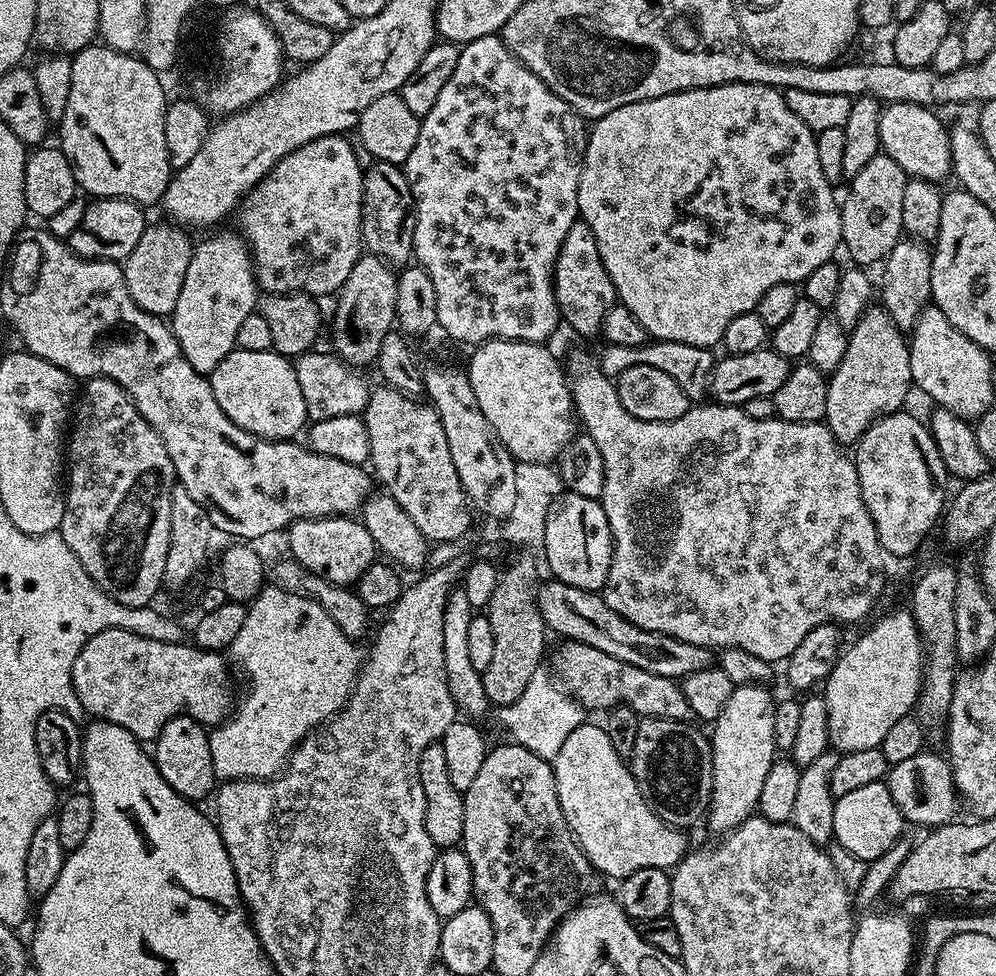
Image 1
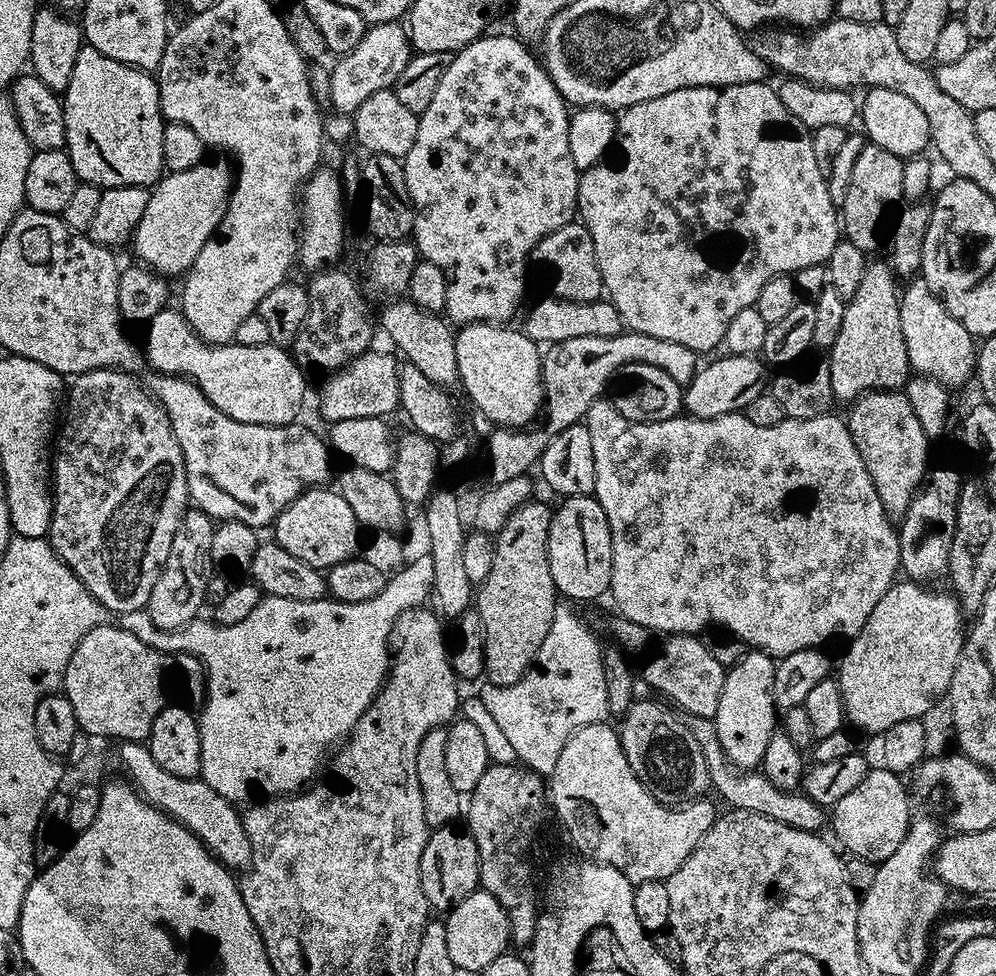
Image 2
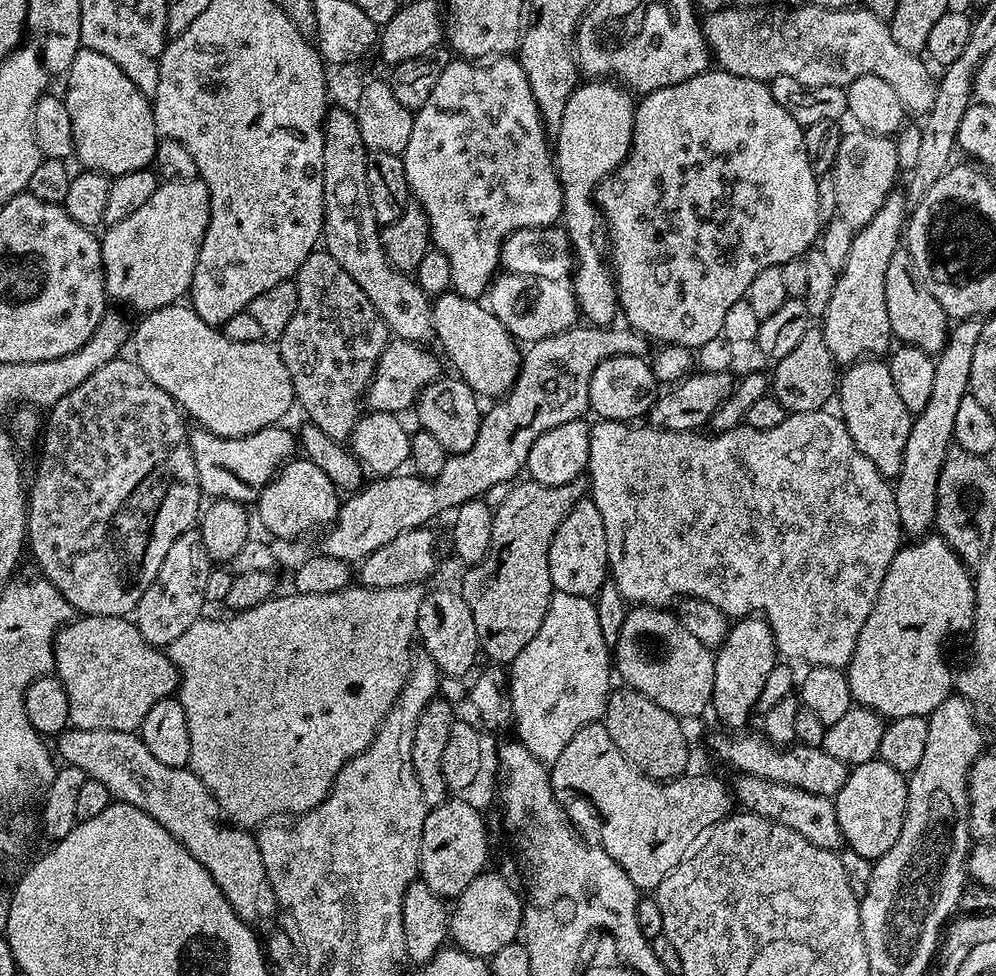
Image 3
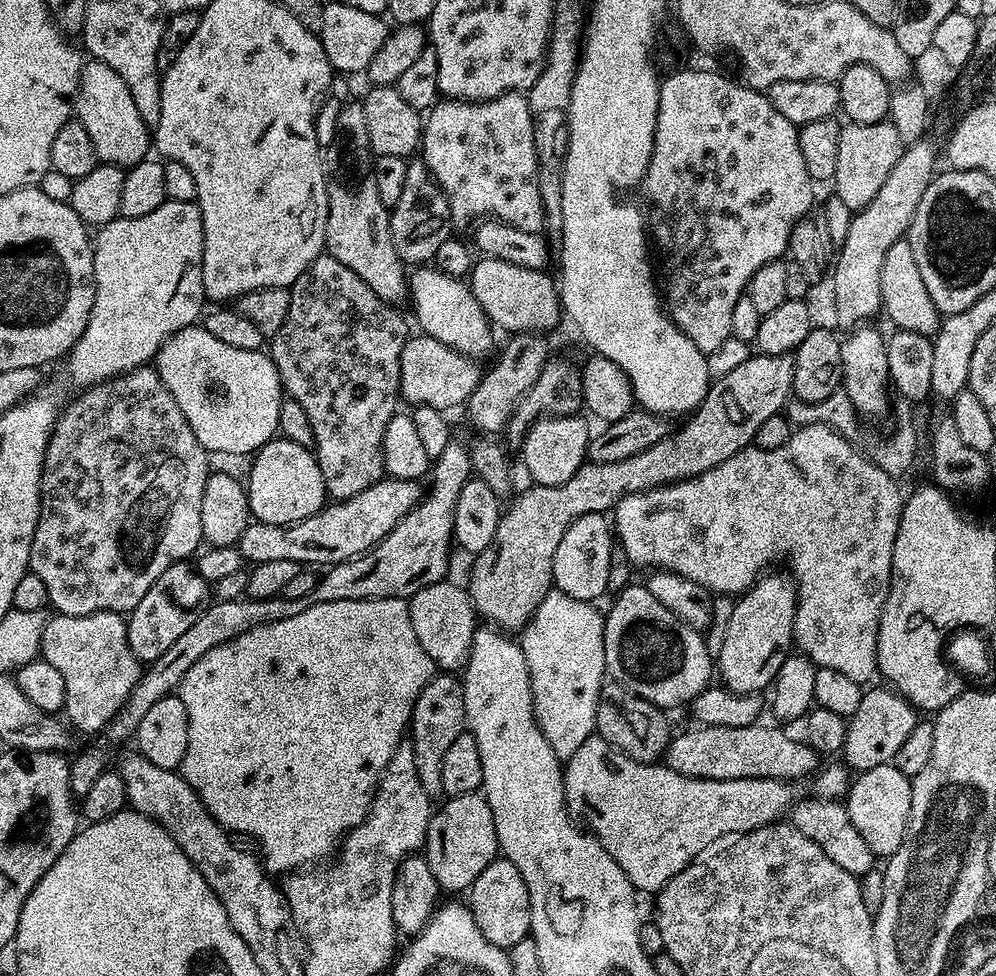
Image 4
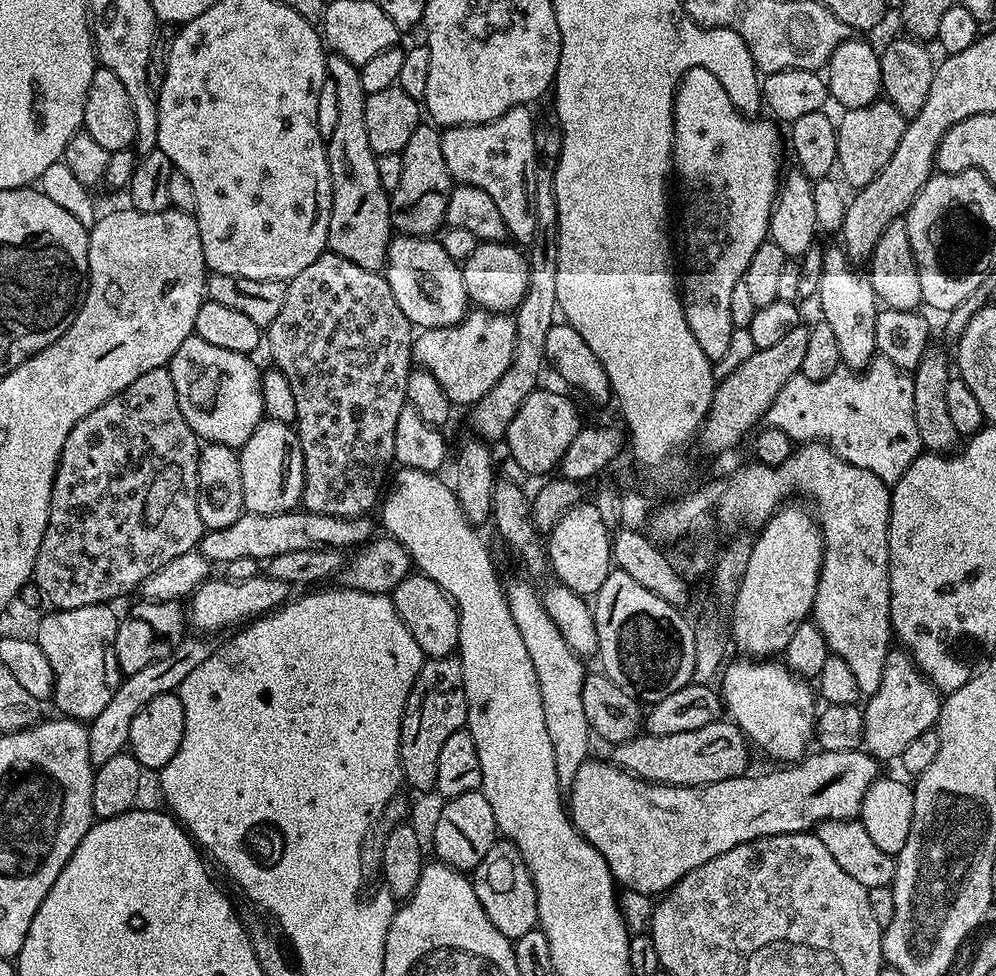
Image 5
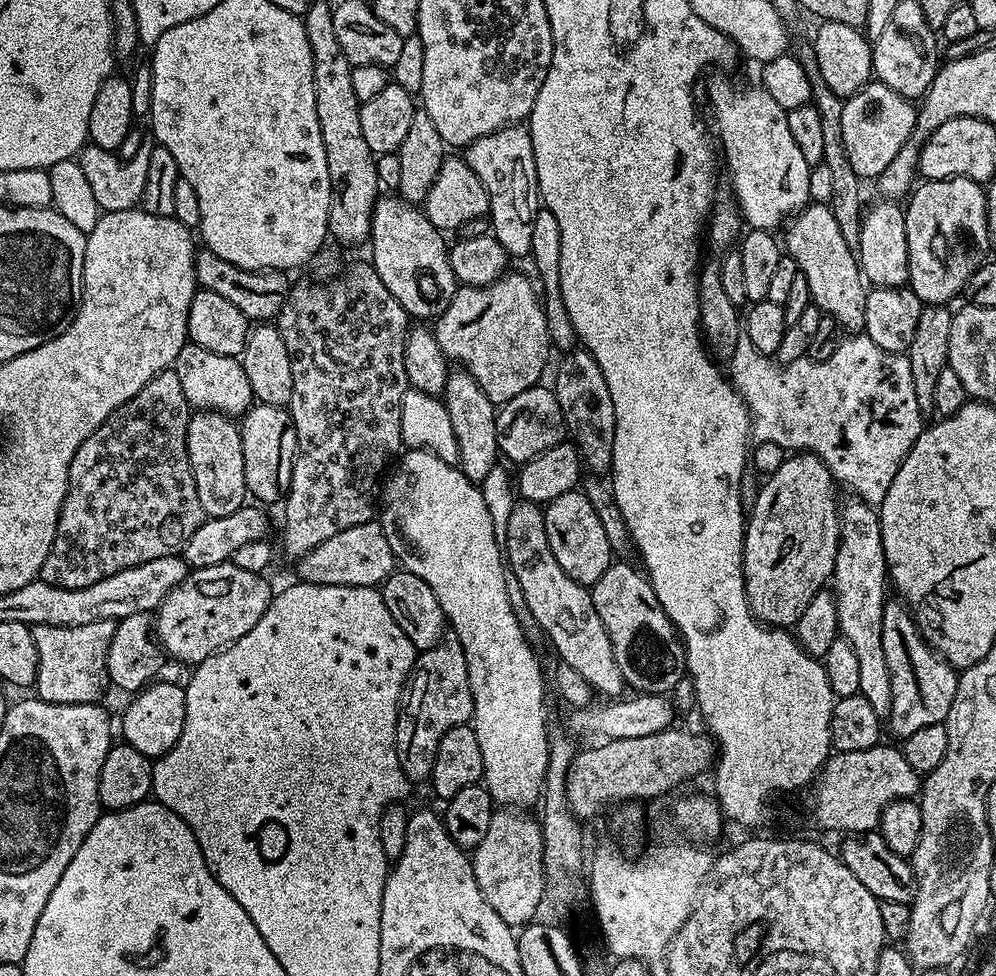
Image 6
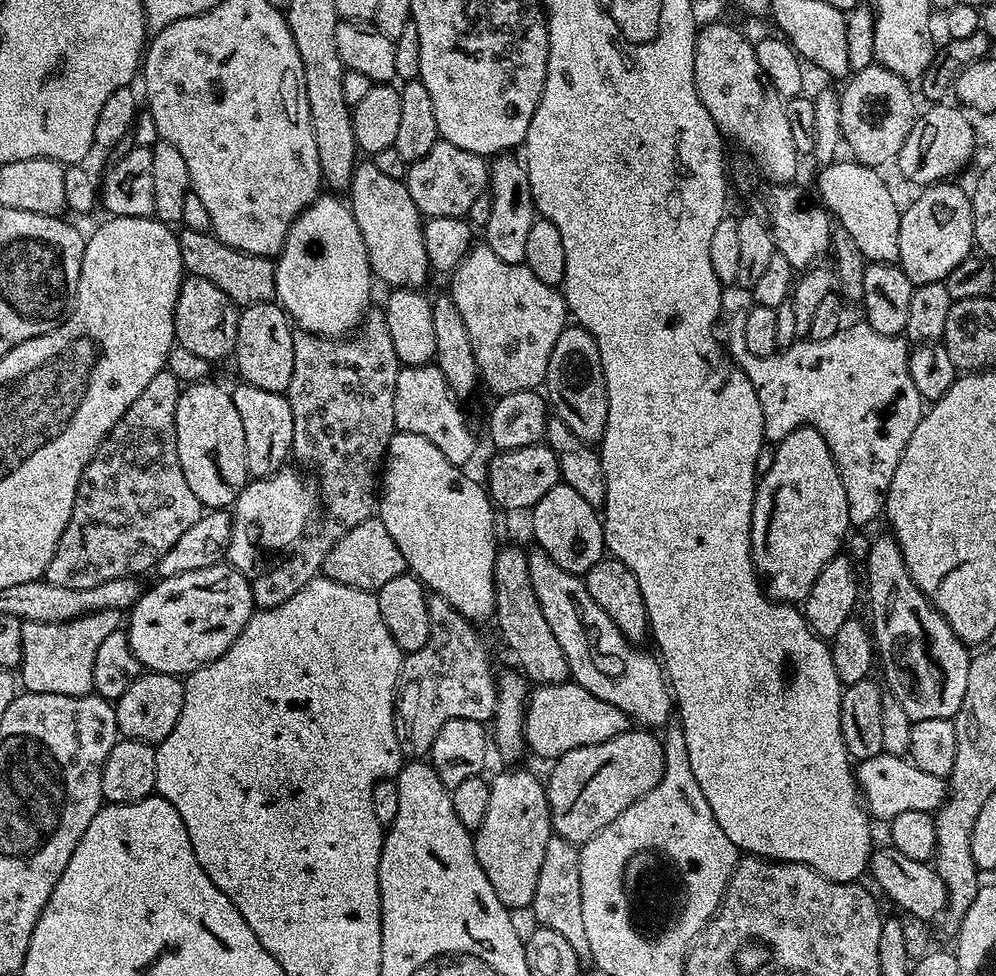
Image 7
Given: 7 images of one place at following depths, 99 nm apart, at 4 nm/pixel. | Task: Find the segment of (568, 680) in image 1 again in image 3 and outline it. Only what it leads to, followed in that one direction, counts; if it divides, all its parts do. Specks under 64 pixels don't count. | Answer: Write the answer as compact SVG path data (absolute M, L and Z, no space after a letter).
M740 774L735 779L736 781L731 781L730 788L734 793L735 803L743 811L752 812L770 822L778 822L778 826L790 826L790 830L802 834L802 838L806 838L806 842L814 842L814 846L836 850L844 844L833 797L806 794L806 790L794 790L794 786L782 786L757 776Z

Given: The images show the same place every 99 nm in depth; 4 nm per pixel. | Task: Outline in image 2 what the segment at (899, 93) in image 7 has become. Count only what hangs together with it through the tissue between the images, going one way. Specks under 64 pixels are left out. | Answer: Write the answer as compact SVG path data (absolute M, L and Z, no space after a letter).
M871 142L865 143L864 149L855 159L849 189L846 190L846 200L842 207L842 213L844 213L843 235L866 254L871 253L871 248L879 246L880 235L883 232L885 235L898 205L904 200L903 169L904 160L901 157L890 154L890 150L882 150L882 146Z

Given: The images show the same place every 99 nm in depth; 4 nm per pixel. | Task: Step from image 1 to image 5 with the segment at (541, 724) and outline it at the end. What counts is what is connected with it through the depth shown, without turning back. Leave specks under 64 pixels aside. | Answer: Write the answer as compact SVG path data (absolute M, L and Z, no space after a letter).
M509 583L506 595L514 626L518 626L518 634L522 634L526 650L530 650L534 674L538 674L538 686L542 690L542 711L546 714L546 730L550 730L550 746L554 746L558 782L561 789L568 790L574 782L574 774L578 774L578 766L590 758L588 747L594 741L594 733L586 722L586 709L582 707L585 661L568 645L550 614L546 614L543 599L530 585Z

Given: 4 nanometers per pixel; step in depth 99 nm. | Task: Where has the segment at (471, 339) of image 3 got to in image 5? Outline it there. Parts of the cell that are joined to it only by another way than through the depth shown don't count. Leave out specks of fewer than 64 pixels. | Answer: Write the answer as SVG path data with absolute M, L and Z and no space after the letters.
M396 234L388 243L388 285L394 290L394 302L417 329L454 326L468 315L470 301L460 269L457 260L442 250L439 239Z

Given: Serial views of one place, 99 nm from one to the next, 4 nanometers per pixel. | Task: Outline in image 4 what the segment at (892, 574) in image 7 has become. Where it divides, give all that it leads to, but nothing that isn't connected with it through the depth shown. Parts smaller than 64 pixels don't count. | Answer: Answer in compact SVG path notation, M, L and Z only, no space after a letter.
M888 686L883 687L869 687L862 702L858 702L858 710L854 710L854 714L847 717L848 729L844 739L842 760L856 774L874 770L874 766L892 763L894 754L898 754L902 742L906 742L907 735L910 734L910 730L914 730L918 722L917 709L913 708L899 692Z

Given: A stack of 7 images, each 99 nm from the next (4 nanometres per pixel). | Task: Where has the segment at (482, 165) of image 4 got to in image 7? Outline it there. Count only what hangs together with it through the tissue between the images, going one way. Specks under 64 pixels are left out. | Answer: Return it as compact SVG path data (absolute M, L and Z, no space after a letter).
M501 154L491 161L490 164L490 195L493 210L490 212L489 222L482 229L490 250L502 262L511 264L523 264L526 254L526 238L530 234L530 226L537 219L536 203L532 200L530 190L530 178L528 169L524 167L515 155Z

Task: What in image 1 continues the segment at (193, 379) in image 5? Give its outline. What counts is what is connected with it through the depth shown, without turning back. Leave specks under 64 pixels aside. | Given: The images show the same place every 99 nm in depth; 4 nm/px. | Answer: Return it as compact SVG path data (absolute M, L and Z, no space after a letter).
M236 348L210 374L210 383L218 406L242 430L263 440L291 440L300 427L309 423L306 398L298 386L296 365L287 356L274 351L242 350Z

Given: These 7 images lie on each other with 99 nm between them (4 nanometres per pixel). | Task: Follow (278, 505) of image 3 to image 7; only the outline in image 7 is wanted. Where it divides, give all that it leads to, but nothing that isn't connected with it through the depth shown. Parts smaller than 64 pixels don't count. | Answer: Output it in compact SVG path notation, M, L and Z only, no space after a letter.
M243 382L231 389L234 406L242 414L242 431L246 433L246 466L252 478L273 476L289 463L294 438L294 414L287 395L270 390L258 390Z

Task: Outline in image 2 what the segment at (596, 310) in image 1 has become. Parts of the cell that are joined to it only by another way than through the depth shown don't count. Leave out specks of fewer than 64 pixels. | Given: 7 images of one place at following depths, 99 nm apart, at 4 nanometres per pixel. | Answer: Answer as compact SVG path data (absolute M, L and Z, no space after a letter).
M573 222L554 230L554 234L546 234L532 250L530 268L534 280L536 276L537 282L545 288L543 291L558 300L594 302L605 295L602 274L594 258L594 242L583 222Z

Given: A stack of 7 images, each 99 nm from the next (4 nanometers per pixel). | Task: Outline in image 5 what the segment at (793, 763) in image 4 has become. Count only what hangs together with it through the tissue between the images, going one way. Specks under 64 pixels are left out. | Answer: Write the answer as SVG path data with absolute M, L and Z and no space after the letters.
M719 718L701 729L686 733L652 736L641 734L625 744L615 745L611 749L611 763L624 768L631 776L639 780L648 780L651 784L673 784L697 788L700 784L713 784L745 775L748 768L750 745L738 725L731 719Z

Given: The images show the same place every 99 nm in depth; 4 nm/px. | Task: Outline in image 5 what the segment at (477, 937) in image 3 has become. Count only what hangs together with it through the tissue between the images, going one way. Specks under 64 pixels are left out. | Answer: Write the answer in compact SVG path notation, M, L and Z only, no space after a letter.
M497 842L482 858L482 862L471 873L474 894L478 894L478 902L482 902L482 910L486 910L486 918L494 922L496 929L510 941L522 938L522 934L530 934L530 930L538 924L538 898L536 887L532 881L530 870L518 854L518 850L507 842Z

